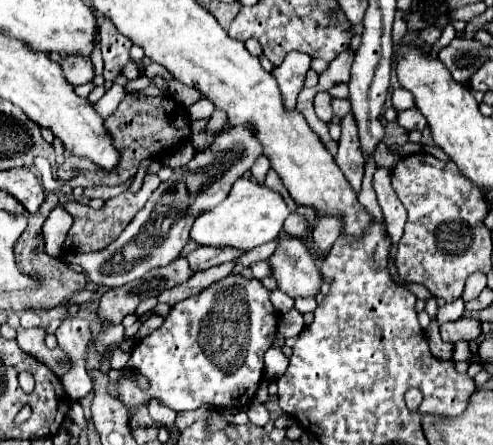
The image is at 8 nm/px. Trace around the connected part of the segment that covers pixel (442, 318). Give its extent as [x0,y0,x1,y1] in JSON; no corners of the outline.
[437,298,465,324]

